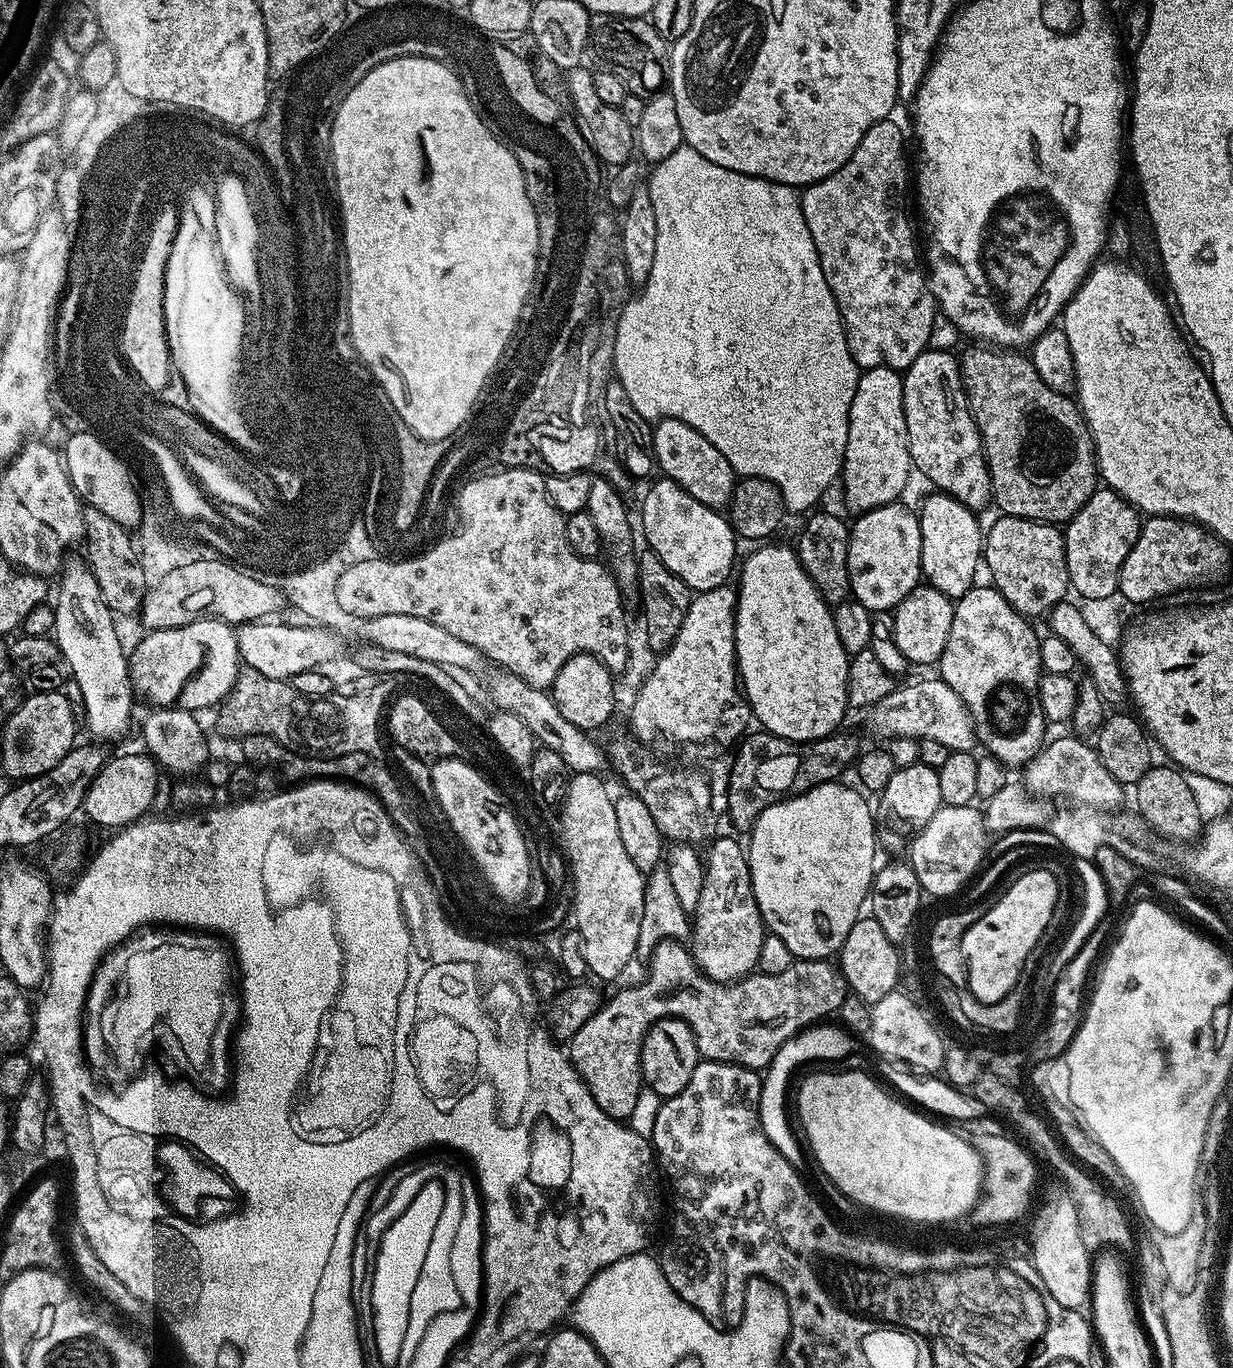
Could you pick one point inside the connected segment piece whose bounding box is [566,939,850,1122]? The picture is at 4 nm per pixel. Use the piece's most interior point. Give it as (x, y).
(746, 1021)

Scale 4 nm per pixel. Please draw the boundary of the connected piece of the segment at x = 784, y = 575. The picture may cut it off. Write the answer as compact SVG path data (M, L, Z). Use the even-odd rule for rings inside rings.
M764 542L756 548L748 557L743 557L738 568L738 591L736 593L736 667L738 669L738 680L742 685L745 700L752 707L752 715L755 723L765 732L772 732L787 740L807 742L809 740L820 740L824 736L831 736L833 732L841 727L844 720L844 712L849 711L848 706L848 661L850 653L842 646L838 639L838 629L834 627L833 609L830 607L824 595L816 588L810 574L806 572L795 547L787 548L784 544L772 544Z

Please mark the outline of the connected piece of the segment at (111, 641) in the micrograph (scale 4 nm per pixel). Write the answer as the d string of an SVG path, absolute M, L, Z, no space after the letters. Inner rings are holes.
M69 559L63 565L62 571L59 573L60 589L55 589L54 607L56 609L56 617L54 618L54 626L52 632L59 655L64 656L63 663L66 665L67 671L70 673L71 679L78 682L78 690L82 690L82 698L84 699L84 715L83 719L88 720L88 728L93 732L95 739L105 742L111 736L120 736L128 728L128 719L132 716L132 700L134 701L134 693L132 690L132 680L128 676L129 653L124 652L124 648L120 645L120 636L116 633L117 621L114 614L106 606L106 602L102 598L102 590L98 590L98 582L94 578L94 574L88 569L87 563L83 559Z

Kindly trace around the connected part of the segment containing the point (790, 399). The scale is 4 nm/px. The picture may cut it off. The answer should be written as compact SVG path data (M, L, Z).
M687 146L674 150L670 158L659 161L653 168L656 169L652 177L647 177L646 183L658 228L654 266L648 280L639 289L640 296L633 295L620 311L613 348L615 379L622 390L626 390L630 406L634 406L644 420L655 422L678 418L678 422L694 426L694 430L698 430L698 434L707 438L721 452L722 458L730 462L737 477L757 476L772 480L774 486L778 486L789 513L807 513L817 507L815 504L823 498L824 491L841 479L848 415L862 370L850 354L844 319L840 317L838 302L826 282L826 274L822 274L818 250L814 246L814 238L810 238L810 226L806 226L806 218L802 214L801 193L789 184L738 174L734 170L726 170L726 166L714 166L710 158L702 158L698 150Z

